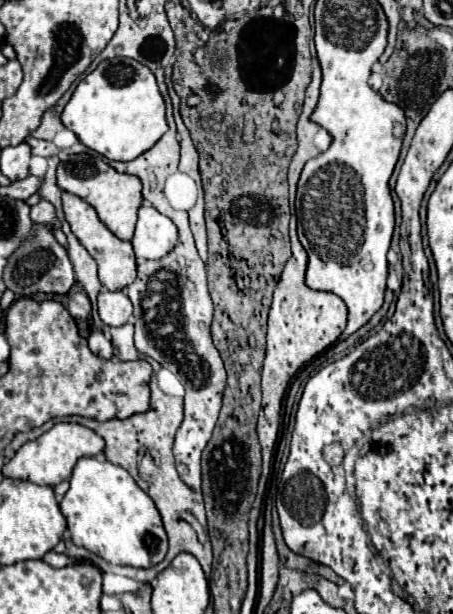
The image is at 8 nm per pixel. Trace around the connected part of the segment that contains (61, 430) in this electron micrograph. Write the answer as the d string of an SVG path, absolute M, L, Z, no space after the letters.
M69 422L55 424L51 430L41 434L37 440L31 440L19 448L17 454L3 466L3 476L31 480L33 484L57 486L59 482L71 478L71 470L77 458L95 456L103 450L105 450L105 440L91 428L85 428L81 424L69 424Z

